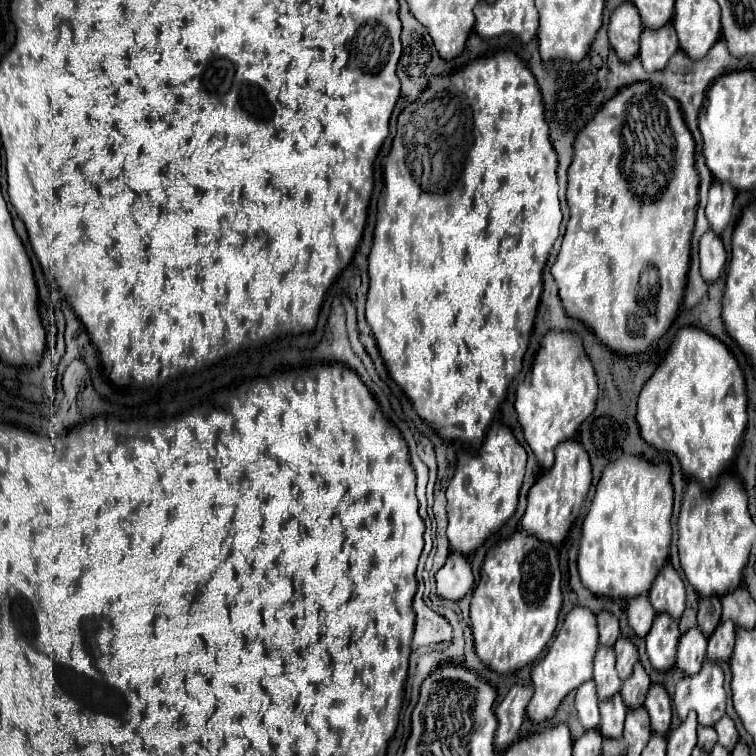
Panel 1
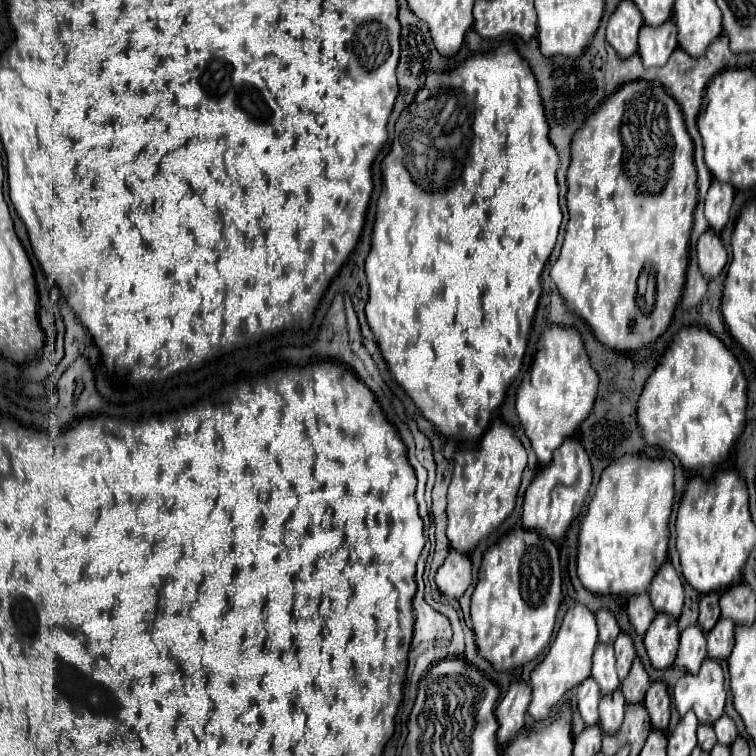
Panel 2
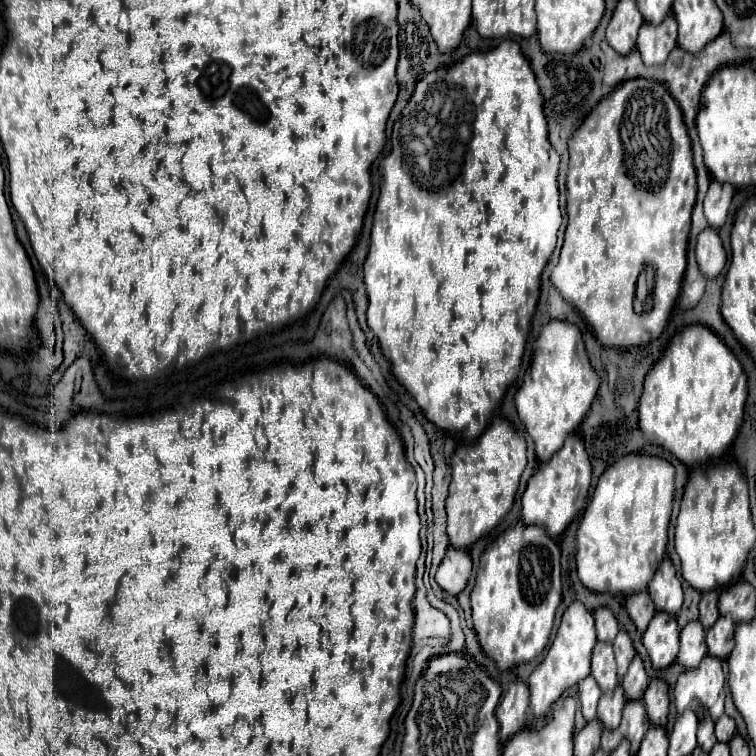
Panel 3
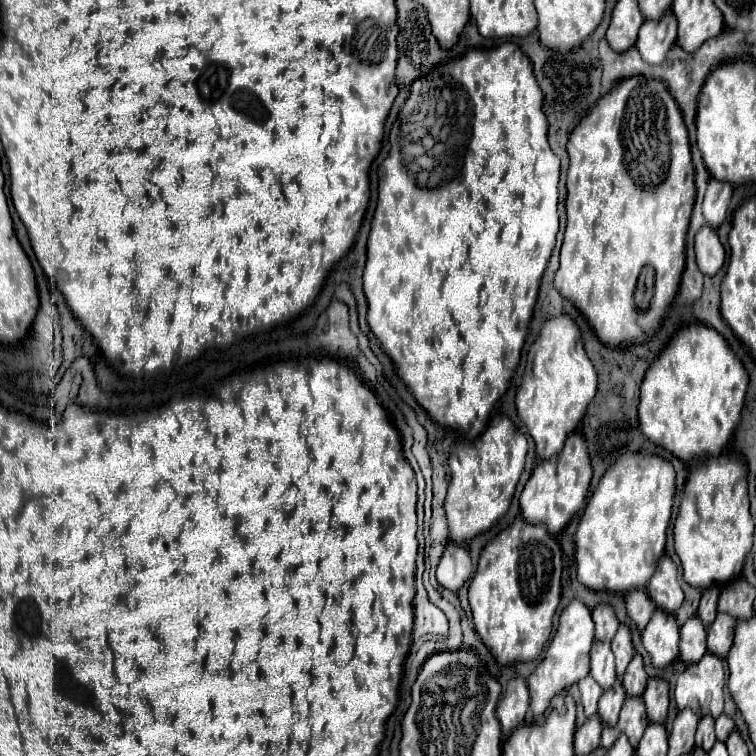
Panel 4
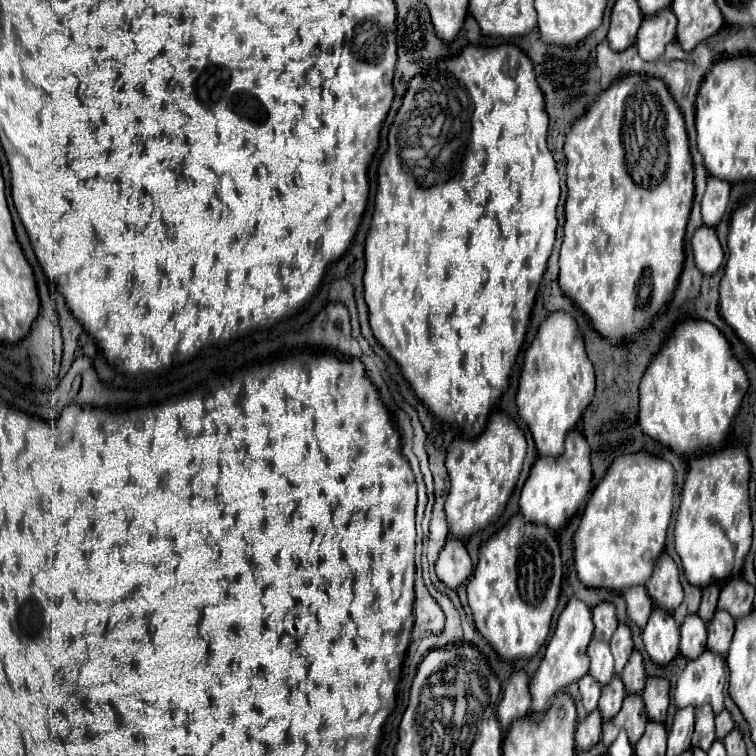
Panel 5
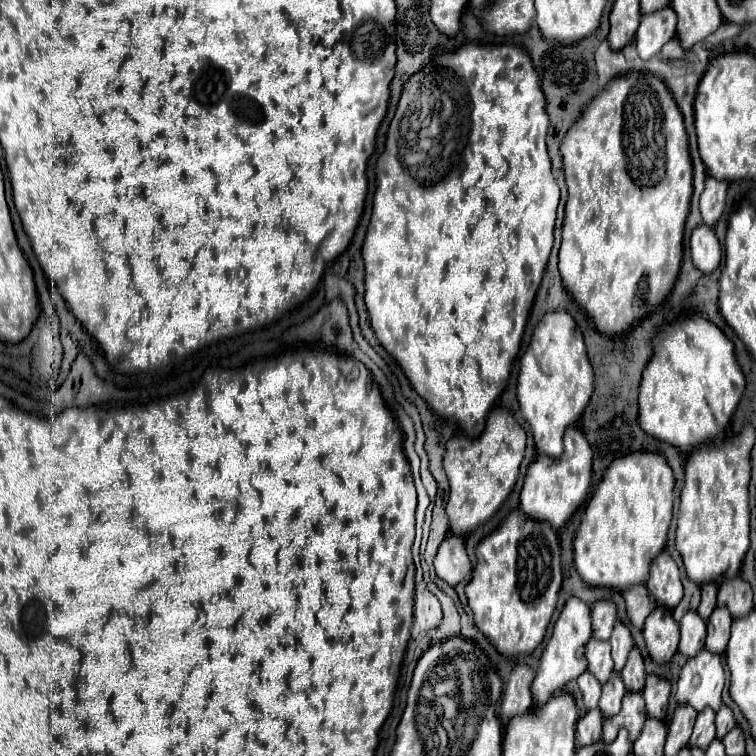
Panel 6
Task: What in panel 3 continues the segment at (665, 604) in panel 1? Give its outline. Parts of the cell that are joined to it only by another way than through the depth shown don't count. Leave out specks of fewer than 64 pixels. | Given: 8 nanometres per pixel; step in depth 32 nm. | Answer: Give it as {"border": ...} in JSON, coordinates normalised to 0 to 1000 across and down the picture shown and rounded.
{"border":[[[878,738],[873,743],[865,765],[857,772],[857,786],[868,799],[868,807],[876,807],[884,812],[894,812],[899,807],[905,786],[902,786],[899,767],[894,762],[894,751],[886,738]]]}

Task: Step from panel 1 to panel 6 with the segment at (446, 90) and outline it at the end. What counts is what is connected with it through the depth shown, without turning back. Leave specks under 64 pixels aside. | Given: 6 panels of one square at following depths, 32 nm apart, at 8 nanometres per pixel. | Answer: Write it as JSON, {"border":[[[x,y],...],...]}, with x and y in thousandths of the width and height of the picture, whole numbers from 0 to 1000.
{"border":[[[614,58],[611,63],[606,63],[603,69],[574,69],[571,71],[571,79],[556,93],[550,95],[550,101],[542,101],[540,108],[534,111],[532,116],[532,127],[526,132],[526,140],[524,140],[524,151],[513,167],[513,175],[511,175],[511,193],[508,193],[508,201],[503,204],[500,214],[497,214],[497,254],[495,254],[495,275],[492,275],[492,288],[489,288],[489,299],[487,299],[487,307],[484,307],[484,315],[481,315],[481,325],[479,325],[479,344],[481,344],[481,360],[484,360],[484,405],[487,405],[487,415],[489,415],[489,429],[495,434],[495,442],[497,447],[503,450],[503,455],[526,476],[526,481],[532,484],[534,495],[540,497],[542,508],[548,511],[548,516],[569,534],[569,540],[585,550],[585,553],[593,553],[593,556],[603,556],[608,558],[608,563],[624,577],[635,577],[635,571],[640,571],[640,561],[643,561],[643,550],[648,545],[648,540],[653,537],[656,526],[661,524],[661,519],[667,516],[669,511],[669,503],[675,497],[675,487],[677,487],[677,479],[685,468],[685,460],[688,460],[688,447],[693,442],[693,431],[696,431],[696,421],[698,421],[698,413],[701,413],[701,405],[704,405],[704,397],[714,381],[714,373],[717,373],[717,362],[720,362],[720,354],[722,354],[722,347],[725,347],[725,339],[728,339],[728,331],[730,331],[730,320],[733,320],[733,294],[735,294],[735,275],[738,275],[738,265],[741,265],[741,251],[738,251],[738,243],[730,233],[730,225],[728,225],[728,206],[722,201],[722,177],[725,177],[725,151],[722,151],[722,132],[720,132],[720,122],[714,122],[714,111],[709,106],[709,95],[704,90],[704,79],[698,77],[698,71],[685,63],[685,61],[640,61],[640,58]]]}

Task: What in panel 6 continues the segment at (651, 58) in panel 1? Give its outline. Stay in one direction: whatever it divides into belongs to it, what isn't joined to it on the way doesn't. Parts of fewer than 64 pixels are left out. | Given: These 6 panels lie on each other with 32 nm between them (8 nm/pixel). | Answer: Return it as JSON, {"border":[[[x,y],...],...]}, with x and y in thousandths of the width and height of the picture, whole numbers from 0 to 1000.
{"border":[[[889,8],[873,11],[860,19],[849,19],[841,42],[844,74],[849,79],[860,79],[892,48],[894,48],[894,16],[889,13]]]}

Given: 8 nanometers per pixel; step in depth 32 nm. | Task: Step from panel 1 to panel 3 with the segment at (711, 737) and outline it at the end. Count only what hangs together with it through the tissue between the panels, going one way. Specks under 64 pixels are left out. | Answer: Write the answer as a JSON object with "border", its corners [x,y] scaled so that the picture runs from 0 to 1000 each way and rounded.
{"border":[[[926,952],[926,958],[923,958],[923,987],[931,995],[939,995],[944,984],[947,984],[944,952]]]}

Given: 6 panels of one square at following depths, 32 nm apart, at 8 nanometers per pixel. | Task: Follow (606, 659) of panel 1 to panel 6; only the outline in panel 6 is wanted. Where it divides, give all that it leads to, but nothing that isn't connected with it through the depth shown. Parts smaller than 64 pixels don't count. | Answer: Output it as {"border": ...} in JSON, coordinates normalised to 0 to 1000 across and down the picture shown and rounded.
{"border":[[[780,844],[780,849],[775,852],[775,870],[778,870],[778,886],[799,905],[812,884],[807,868],[807,849]]]}

